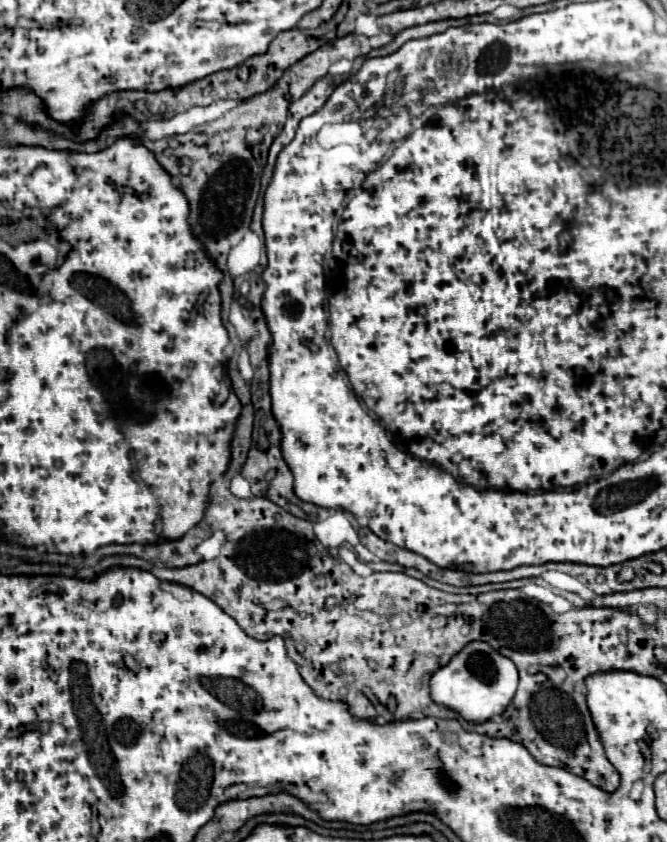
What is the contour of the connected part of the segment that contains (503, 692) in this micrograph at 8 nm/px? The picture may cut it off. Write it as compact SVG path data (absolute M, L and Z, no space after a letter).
M482 640L466 644L458 654L450 658L446 666L438 668L430 678L432 700L436 704L456 710L468 722L484 722L490 720L492 716L502 714L504 708L510 704L516 686L518 686L518 670L514 662Z

